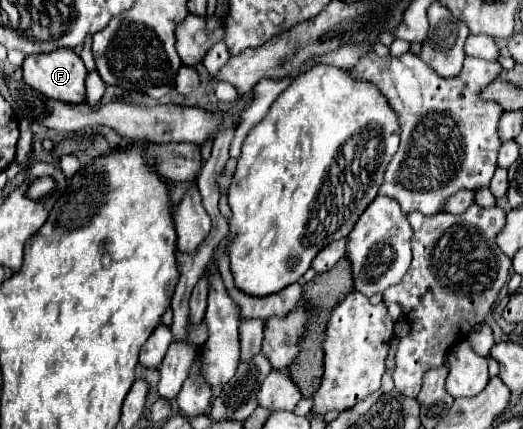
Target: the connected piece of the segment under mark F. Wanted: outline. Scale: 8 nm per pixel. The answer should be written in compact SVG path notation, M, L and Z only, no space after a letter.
M61 48L55 52L37 52L37 56L27 56L23 62L23 80L31 88L53 100L69 104L85 102L85 78L87 78L87 68L83 60L69 48Z

